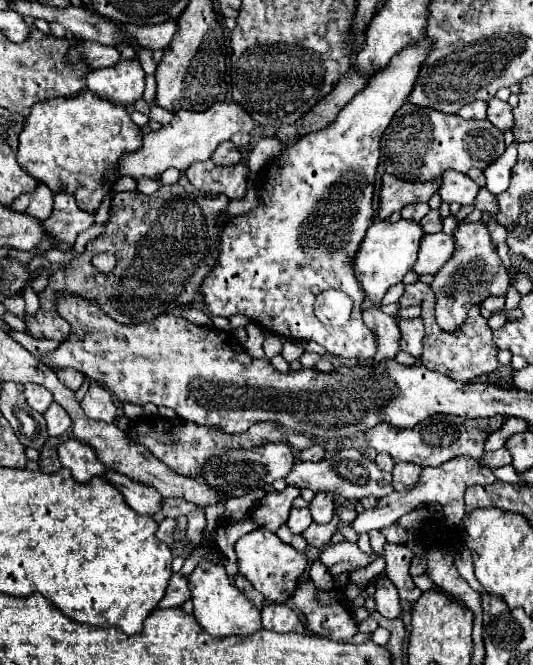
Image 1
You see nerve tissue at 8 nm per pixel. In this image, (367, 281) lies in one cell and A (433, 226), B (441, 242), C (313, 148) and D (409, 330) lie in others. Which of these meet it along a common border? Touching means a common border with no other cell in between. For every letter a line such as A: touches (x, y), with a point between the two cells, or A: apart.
A: touches (421, 228)
B: touches (417, 251)
C: touches (352, 260)
D: apart

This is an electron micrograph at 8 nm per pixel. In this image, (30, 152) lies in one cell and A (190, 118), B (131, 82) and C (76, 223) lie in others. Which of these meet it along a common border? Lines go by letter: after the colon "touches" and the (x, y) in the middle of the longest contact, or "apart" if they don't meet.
A: touches (126, 152)
B: touches (106, 98)
C: touches (76, 201)

